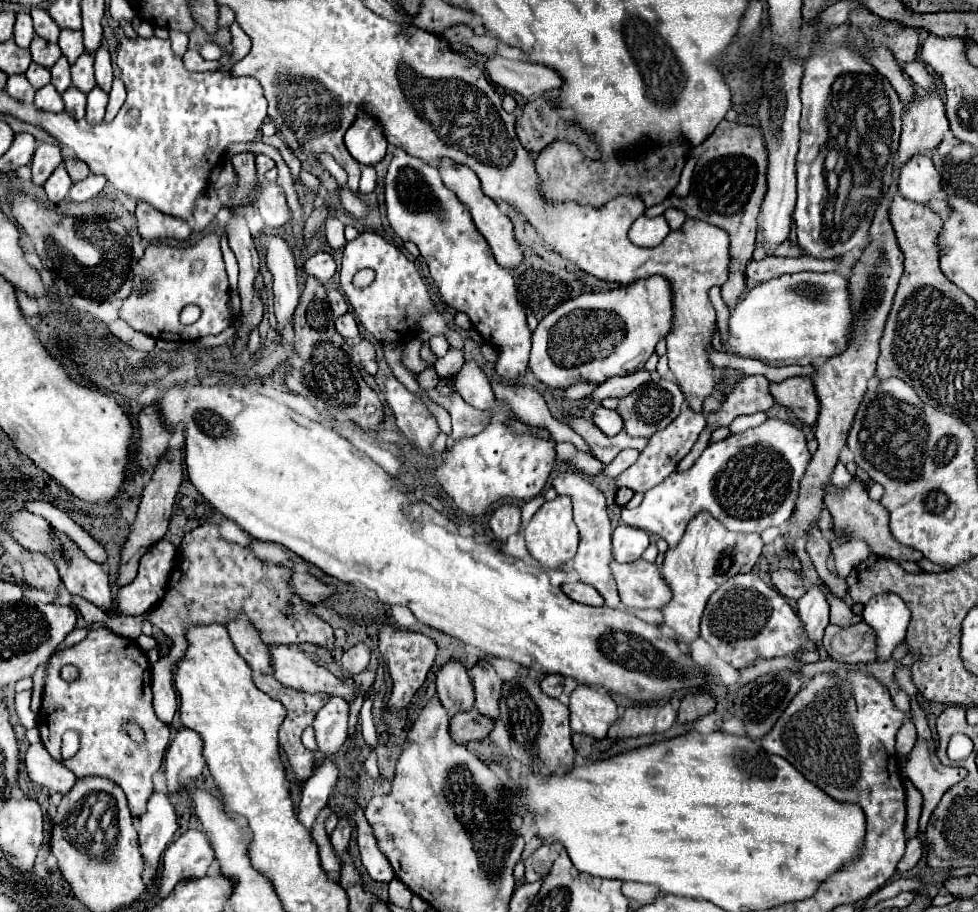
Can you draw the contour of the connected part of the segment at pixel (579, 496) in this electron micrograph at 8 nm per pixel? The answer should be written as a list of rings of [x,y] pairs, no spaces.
[[[574,471],[560,473],[552,481],[552,487],[560,495],[568,495],[574,505],[574,523],[580,529],[580,547],[574,557],[574,569],[578,571],[580,581],[592,585],[604,597],[606,605],[616,609],[620,605],[620,597],[616,591],[616,581],[608,567],[608,563],[612,561],[612,525],[610,525],[610,517],[606,511],[604,493],[600,489],[596,489],[582,473],[574,473]]]

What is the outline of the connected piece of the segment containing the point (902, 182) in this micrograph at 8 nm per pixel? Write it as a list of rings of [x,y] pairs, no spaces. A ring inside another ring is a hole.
[[[928,153],[912,155],[910,161],[902,163],[898,177],[898,193],[904,199],[926,203],[942,189],[940,175]]]

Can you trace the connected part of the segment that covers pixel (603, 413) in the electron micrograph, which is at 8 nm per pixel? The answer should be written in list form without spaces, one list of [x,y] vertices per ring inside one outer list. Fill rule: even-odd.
[[[598,407],[596,411],[594,411],[594,417],[592,417],[592,421],[596,423],[596,427],[602,431],[602,433],[606,433],[606,435],[618,435],[620,431],[622,431],[622,417],[616,413],[616,411],[610,411],[610,409],[606,409],[606,407]]]

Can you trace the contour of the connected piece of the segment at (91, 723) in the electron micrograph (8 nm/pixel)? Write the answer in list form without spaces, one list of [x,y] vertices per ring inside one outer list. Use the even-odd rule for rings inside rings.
[[[92,629],[84,641],[56,653],[48,663],[38,729],[44,747],[60,763],[60,739],[64,731],[78,731],[80,749],[72,759],[66,759],[66,767],[76,777],[102,775],[112,779],[126,793],[132,815],[138,817],[144,811],[152,793],[152,775],[160,769],[170,741],[170,729],[154,715],[150,663],[146,653],[140,651],[132,639],[114,635],[106,629]],[[64,665],[74,665],[80,671],[76,681],[64,681],[60,677],[60,669]],[[128,719],[136,721],[144,729],[146,741],[142,745],[130,741],[124,731],[122,723]]]

